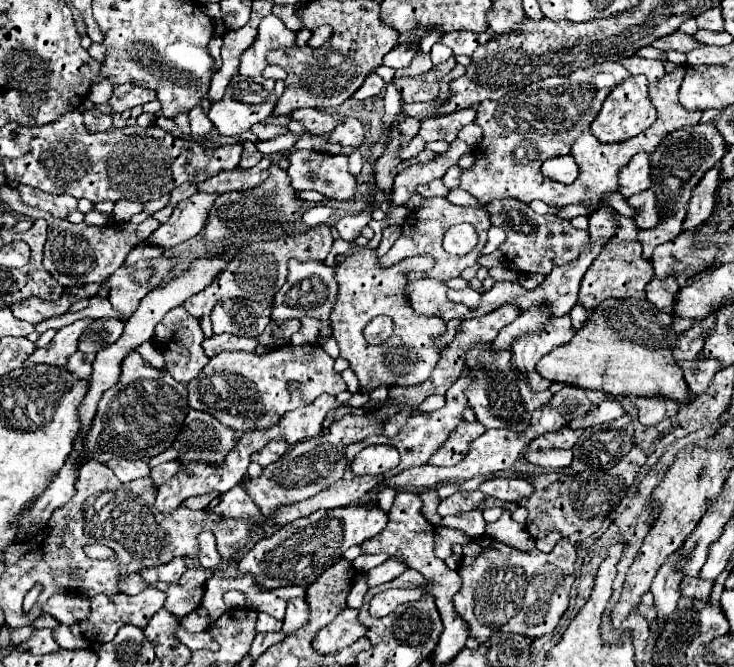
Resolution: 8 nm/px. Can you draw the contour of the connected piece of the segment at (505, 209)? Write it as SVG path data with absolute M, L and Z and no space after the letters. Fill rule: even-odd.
M505 198L505 200L493 200L487 206L487 212L491 216L493 226L501 226L507 232L507 240L501 244L501 252L515 264L519 272L539 272L549 274L553 268L575 260L585 246L591 244L591 236L587 230L577 230L571 226L569 220L561 220L557 216L541 216L533 212L527 204Z

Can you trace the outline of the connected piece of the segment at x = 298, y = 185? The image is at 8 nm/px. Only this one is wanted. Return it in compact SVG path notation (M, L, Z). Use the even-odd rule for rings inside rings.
M293 150L289 156L287 174L295 190L317 190L335 200L353 200L357 192L357 178L349 172L349 162L345 154L327 154L317 150Z

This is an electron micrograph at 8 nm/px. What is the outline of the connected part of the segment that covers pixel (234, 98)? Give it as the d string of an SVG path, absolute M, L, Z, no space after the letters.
M241 74L233 76L229 82L229 88L225 90L225 96L217 102L211 102L211 108L207 112L213 126L225 134L225 136L239 136L241 132L249 130L257 122L265 122L267 116L273 112L277 96L275 96L275 80L267 80L261 76L261 80L251 80Z

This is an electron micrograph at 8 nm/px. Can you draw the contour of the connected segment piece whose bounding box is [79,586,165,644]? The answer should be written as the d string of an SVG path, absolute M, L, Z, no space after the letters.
M145 588L143 592L135 594L135 596L127 596L127 594L115 594L115 596L93 596L91 598L91 614L81 620L79 628L81 634L91 642L91 644L105 644L107 640L113 640L117 630L125 624L133 624L137 628L145 628L147 622L151 620L151 616L165 604L165 592L157 590L157 588Z

